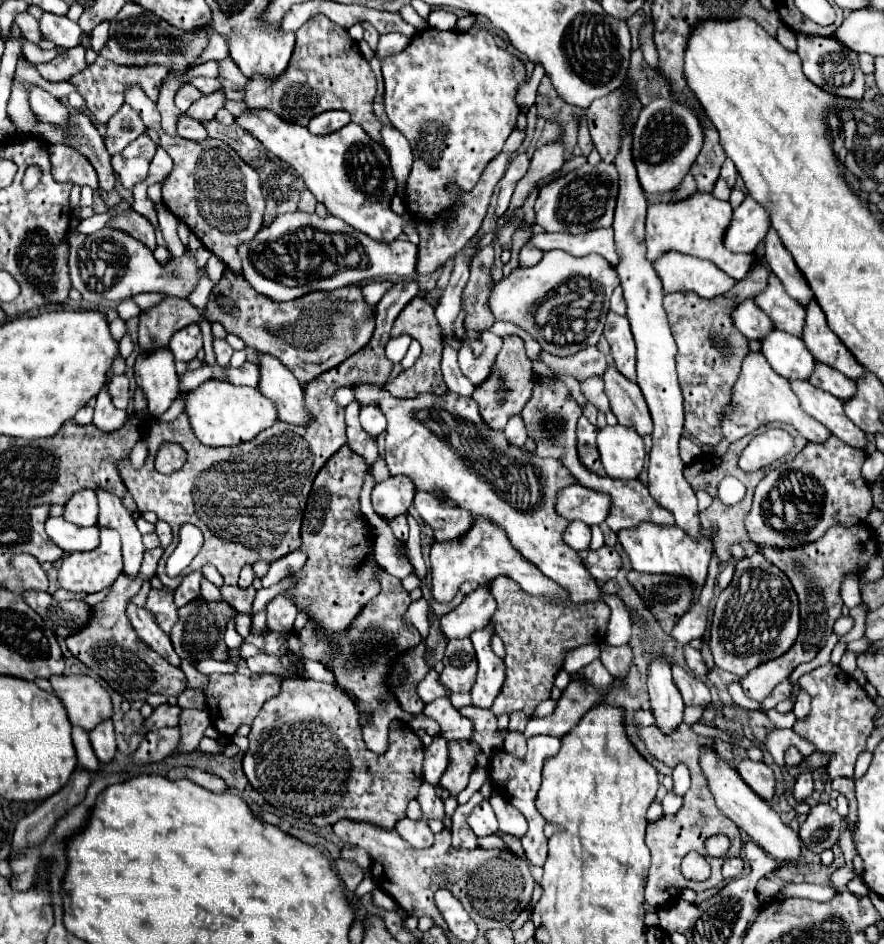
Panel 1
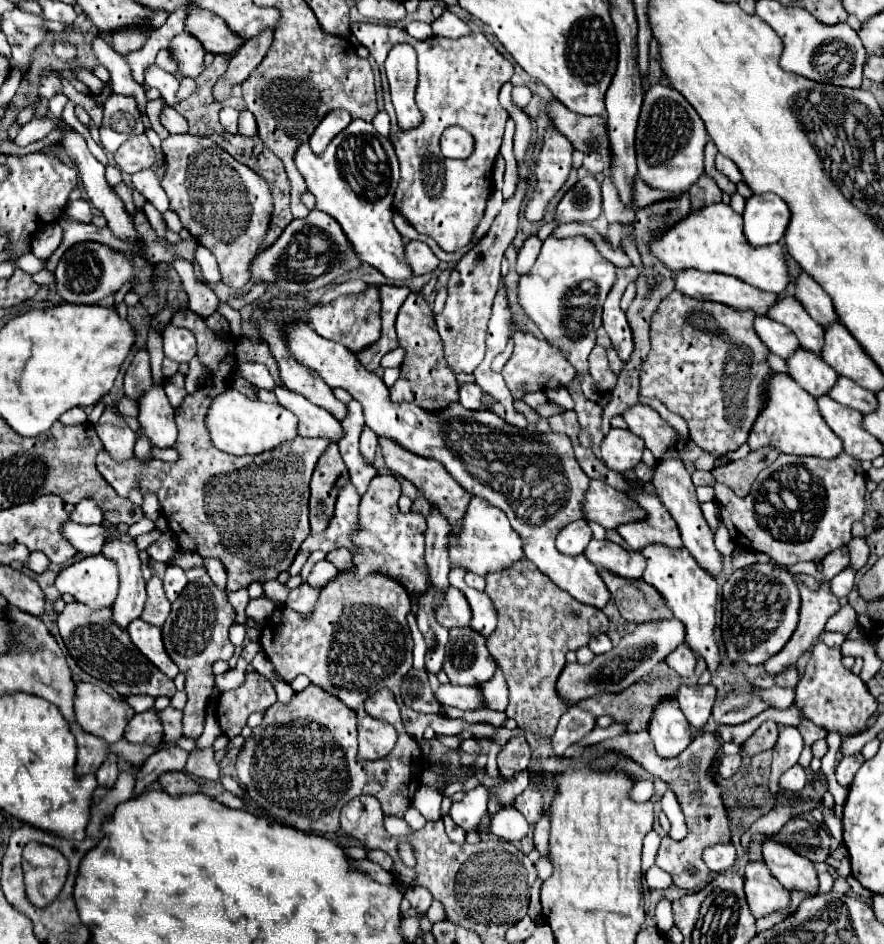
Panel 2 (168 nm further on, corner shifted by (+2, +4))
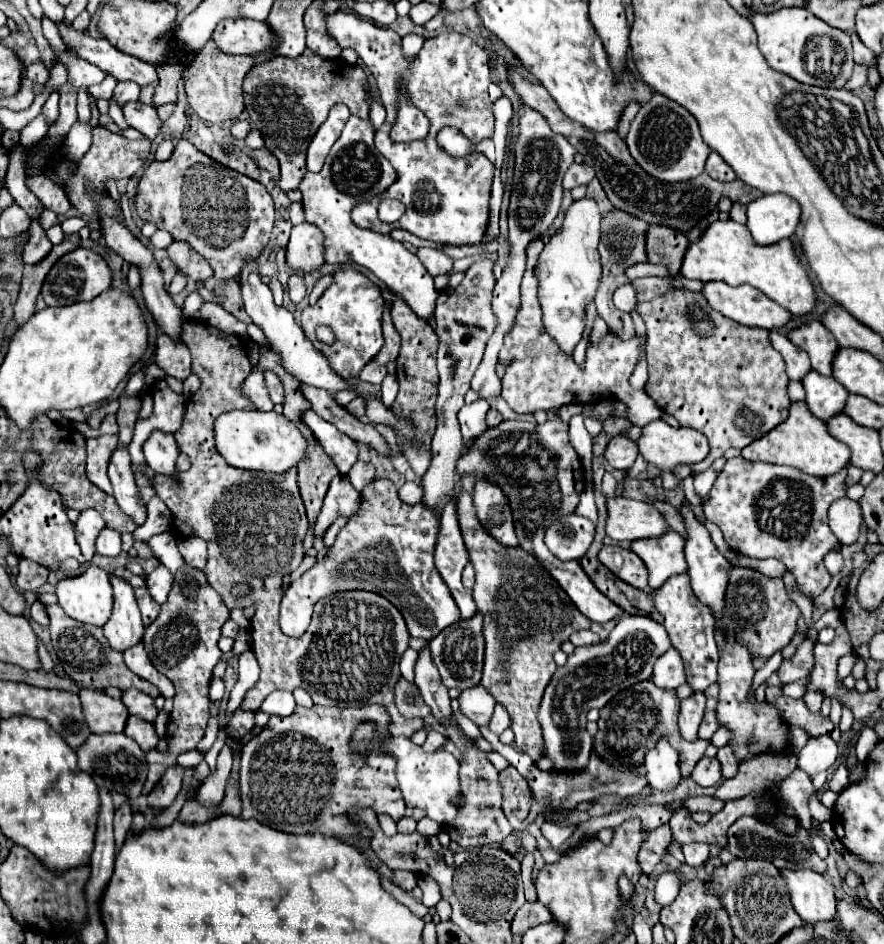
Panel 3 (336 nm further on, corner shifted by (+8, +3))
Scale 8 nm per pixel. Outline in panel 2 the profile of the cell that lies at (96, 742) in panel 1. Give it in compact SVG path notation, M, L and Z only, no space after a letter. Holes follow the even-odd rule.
M111 754L111 758L107 758L107 762L99 768L99 772L95 776L97 776L99 786L113 788L115 780L117 780L117 774L119 774L119 770L117 770L117 758Z

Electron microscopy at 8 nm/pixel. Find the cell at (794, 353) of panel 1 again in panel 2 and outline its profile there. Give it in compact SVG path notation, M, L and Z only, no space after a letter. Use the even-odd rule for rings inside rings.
M801 348L787 360L787 366L791 378L813 398L827 396L839 378L839 374L821 358L815 358L815 354L809 354Z

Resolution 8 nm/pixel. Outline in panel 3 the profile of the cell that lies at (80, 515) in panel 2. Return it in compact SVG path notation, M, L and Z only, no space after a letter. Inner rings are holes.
M93 509L81 511L81 515L75 523L75 535L77 535L77 543L87 561L91 561L91 557L95 555L95 537L99 535L99 531L103 527L105 527L105 521L101 519L101 515L97 511L93 511Z

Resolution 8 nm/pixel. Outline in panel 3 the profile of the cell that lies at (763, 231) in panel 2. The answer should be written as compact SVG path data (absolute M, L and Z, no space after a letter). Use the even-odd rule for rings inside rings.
M783 193L761 195L747 205L747 229L757 245L771 245L795 233L799 203Z

